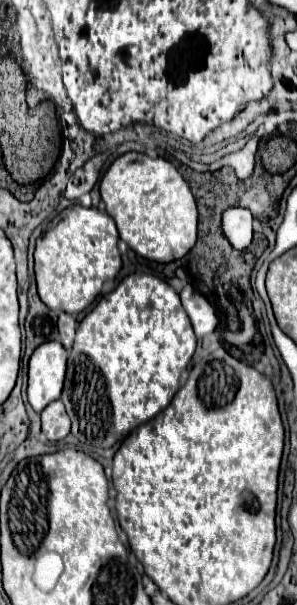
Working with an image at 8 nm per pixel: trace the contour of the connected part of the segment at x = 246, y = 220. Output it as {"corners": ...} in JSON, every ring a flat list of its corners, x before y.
{"corners":[[229,208,223,212,223,232,235,250,245,250,253,236,253,216,245,208]]}

